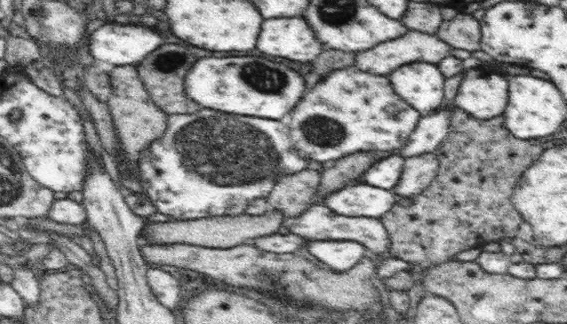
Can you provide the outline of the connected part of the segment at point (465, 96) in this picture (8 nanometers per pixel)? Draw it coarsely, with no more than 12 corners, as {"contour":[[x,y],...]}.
{"contour":[[465,72],[453,103],[479,120],[503,116],[507,79]]}

